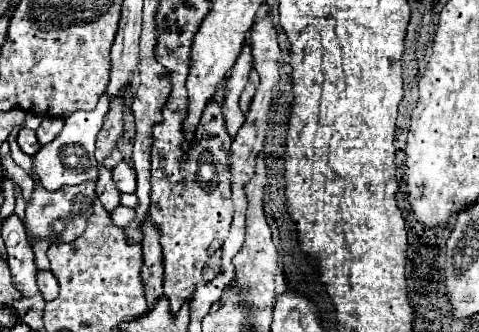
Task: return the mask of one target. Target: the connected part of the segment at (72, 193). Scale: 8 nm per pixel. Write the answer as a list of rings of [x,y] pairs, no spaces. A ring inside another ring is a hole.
[[[34,179],[34,193],[26,205],[26,217],[24,217],[30,245],[34,243],[34,239],[48,241],[50,245],[62,243],[62,241],[74,241],[74,237],[78,237],[78,233],[86,229],[86,221],[92,213],[94,195],[96,191],[92,181],[84,181],[80,185],[64,185],[58,191],[48,191],[40,185],[40,181]]]

